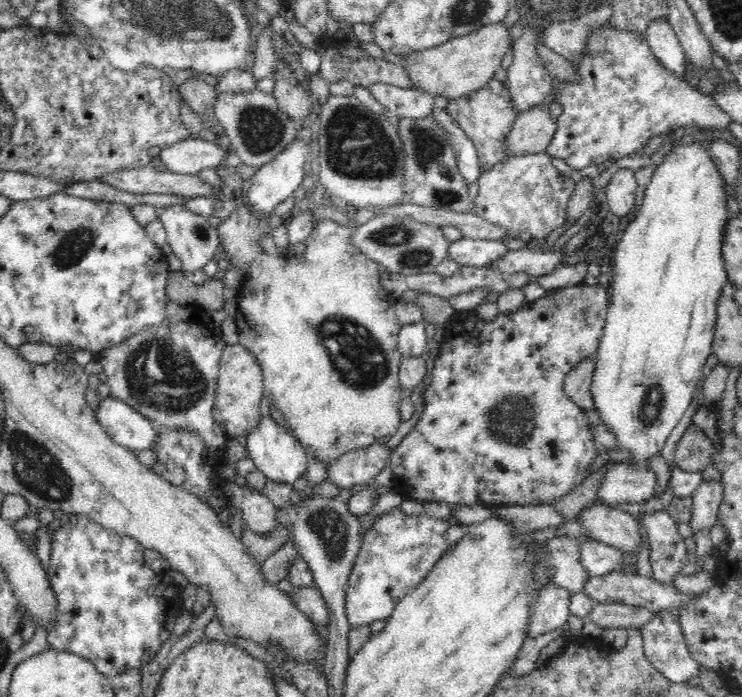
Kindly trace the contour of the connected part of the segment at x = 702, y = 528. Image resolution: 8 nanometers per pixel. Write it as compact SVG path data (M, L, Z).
M704 481L696 490L692 497L692 514L690 514L690 527L696 538L698 532L708 532L716 524L720 504L724 498L724 483L720 481Z

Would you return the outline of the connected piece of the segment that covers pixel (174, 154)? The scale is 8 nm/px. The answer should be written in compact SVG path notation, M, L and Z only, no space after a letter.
M188 138L163 148L159 155L159 164L164 170L197 175L201 170L218 166L223 161L225 152L219 144L200 138Z

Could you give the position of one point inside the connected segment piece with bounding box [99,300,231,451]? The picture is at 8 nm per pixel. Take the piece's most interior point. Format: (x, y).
(169, 372)

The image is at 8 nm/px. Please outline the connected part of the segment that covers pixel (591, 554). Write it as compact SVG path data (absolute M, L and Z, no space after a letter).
M576 536L581 546L581 560L587 574L591 576L608 575L613 571L620 571L623 564L623 552L595 539L587 540L583 536Z

